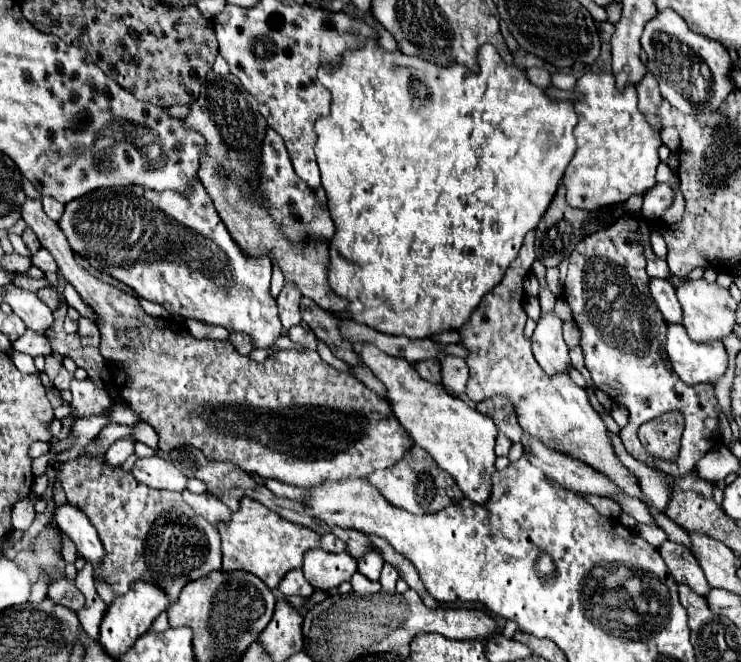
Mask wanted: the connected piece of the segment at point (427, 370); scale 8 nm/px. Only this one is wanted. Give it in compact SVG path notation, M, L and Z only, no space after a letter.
M422 360L422 362L414 364L414 366L416 366L418 374L424 380L428 380L432 384L442 384L442 374L440 374L440 362L438 360Z

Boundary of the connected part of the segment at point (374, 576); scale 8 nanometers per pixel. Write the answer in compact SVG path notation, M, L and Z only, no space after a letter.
M366 550L366 554L360 556L356 562L358 562L358 572L360 574L368 576L370 580L378 580L380 578L380 570L384 566L384 560L376 550Z

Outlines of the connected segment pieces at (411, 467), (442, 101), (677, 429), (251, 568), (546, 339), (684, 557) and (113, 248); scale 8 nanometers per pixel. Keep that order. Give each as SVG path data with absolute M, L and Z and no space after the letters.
M412 446L410 452L406 452L406 456L386 468L386 470L378 470L370 476L366 476L368 484L372 484L392 506L396 508L402 508L402 510L408 510L412 514L432 514L432 512L438 512L450 504L456 504L464 498L464 494L460 492L458 484L454 482L454 478L446 472L442 472L440 468L436 468L432 456L418 448L418 446Z
M364 42L364 46L360 50L350 50L346 52L346 56L342 56L342 64L334 70L334 72L324 72L324 68L318 70L318 80L332 92L332 110L328 116L324 118L318 118L316 124L314 124L314 132L316 132L316 144L314 144L314 154L316 154L316 160L318 160L318 166L320 166L320 176L322 176L322 188L326 190L326 198L328 198L328 210L330 210L330 216L334 220L334 226L336 226L336 232L332 236L332 240L328 242L328 252L330 252L330 264L328 264L328 282L330 282L330 288L336 296L340 298L346 298L350 302L350 306L346 308L350 320L358 322L358 324L366 324L382 334L392 334L392 336L406 336L410 340L416 340L416 338L430 338L434 334L440 334L440 332L448 332L448 330L460 330L472 316L472 312L478 308L480 300L484 298L484 294L488 294L496 284L500 284L500 280L504 278L504 272L506 268L514 262L514 258L518 256L518 250L522 246L522 240L524 236L536 228L538 220L542 218L542 214L546 212L550 200L554 198L554 192L558 188L558 182L562 180L564 176L564 170L568 166L568 162L572 160L574 156L574 148L576 148L576 140L574 140L574 126L576 126L576 112L572 108L570 102L566 100L550 100L544 90L534 84L530 84L524 76L524 70L520 66L508 66L500 56L498 52L494 50L492 44L486 44L480 48L478 52L478 62L480 62L480 72L478 74L470 74L470 70L462 68L460 64L450 64L448 68L442 68L442 66L436 66L432 62L426 62L422 58L410 58L402 52L386 52L384 48L380 48L378 44L374 42Z
M668 412L640 426L642 446L662 460L674 460L678 456L678 444L684 430L684 418L680 412Z
M244 496L240 510L232 514L232 520L218 524L222 538L222 570L246 570L258 576L270 590L278 588L286 572L302 568L302 556L306 550L322 548L328 552L344 552L346 542L334 534L318 534L306 526L288 522L270 512L264 504Z
M554 312L540 316L532 336L532 352L548 376L568 374L572 362L568 356L568 346L562 338L562 320Z
M666 540L666 542L658 548L658 552L664 556L664 562L666 562L666 566L670 568L672 578L674 578L678 584L686 584L690 590L694 590L694 592L700 594L700 596L704 596L704 594L710 590L710 586L708 586L708 582L706 582L706 578L704 578L704 572L702 572L702 568L698 566L696 558L694 558L692 554L684 552L682 546Z
M194 184L194 196L190 200L182 200L178 192L154 192L138 186L94 190L66 204L58 226L76 256L88 260L92 268L128 284L140 298L156 302L182 318L248 334L254 348L274 352L272 348L282 334L282 324L278 320L276 300L270 296L272 264L266 258L246 260L238 252L202 184Z

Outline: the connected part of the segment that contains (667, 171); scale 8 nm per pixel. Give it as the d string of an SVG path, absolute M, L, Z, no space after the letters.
M660 163L656 172L657 182L667 183L672 189L676 188L676 175L665 163Z

